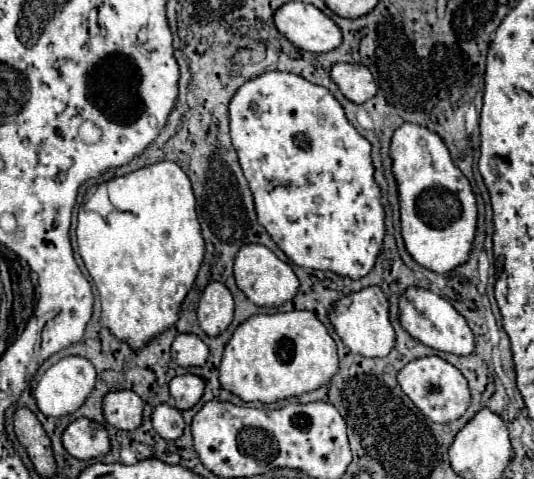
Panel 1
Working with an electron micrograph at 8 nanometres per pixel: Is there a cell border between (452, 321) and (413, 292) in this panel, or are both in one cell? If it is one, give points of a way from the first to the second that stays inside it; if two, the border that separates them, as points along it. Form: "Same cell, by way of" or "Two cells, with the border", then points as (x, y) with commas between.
Same cell, by way of (432, 301)

